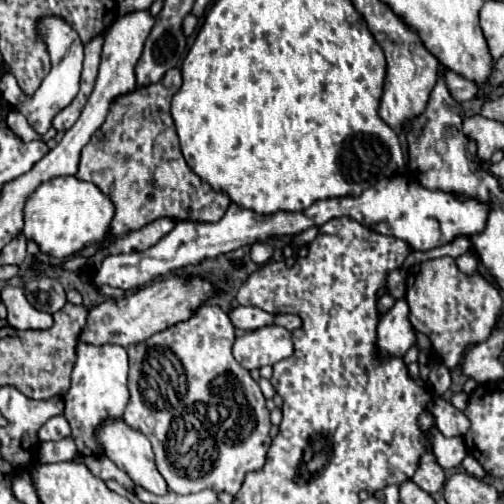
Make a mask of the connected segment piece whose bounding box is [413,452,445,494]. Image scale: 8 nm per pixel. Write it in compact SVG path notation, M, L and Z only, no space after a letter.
M429 452L421 458L421 468L415 472L413 482L417 482L423 490L427 488L427 492L435 494L435 492L441 490L441 476L445 476L443 468L435 462L433 454Z

